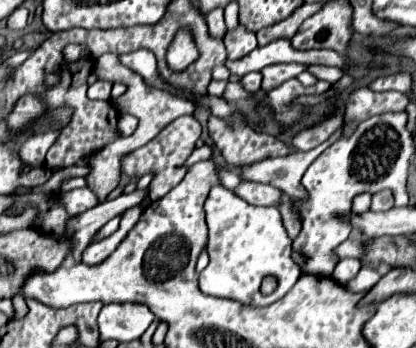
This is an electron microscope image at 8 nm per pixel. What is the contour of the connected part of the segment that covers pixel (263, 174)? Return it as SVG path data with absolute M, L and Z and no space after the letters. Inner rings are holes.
M318 146L310 152L292 152L280 158L266 158L260 162L252 162L248 166L240 166L240 178L246 182L260 182L280 188L290 198L300 198L304 190L300 190L300 178L310 162L324 150L326 146Z

